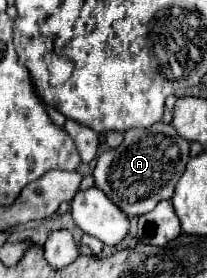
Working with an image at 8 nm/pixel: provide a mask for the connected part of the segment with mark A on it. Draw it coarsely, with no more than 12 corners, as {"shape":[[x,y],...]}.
{"shape":[[173,125],[129,129],[93,171],[129,219],[171,199],[189,161]]}

